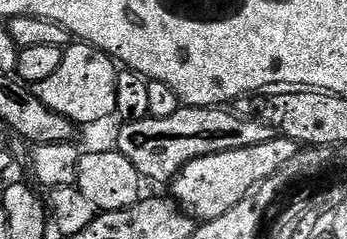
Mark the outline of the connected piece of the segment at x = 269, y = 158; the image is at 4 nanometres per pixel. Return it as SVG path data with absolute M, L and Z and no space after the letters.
M273 135L265 143L257 143L257 147L241 147L237 151L221 151L217 155L193 159L193 163L186 165L170 182L170 196L174 204L196 222L221 219L225 211L244 204L253 191L277 175L277 171L284 169L300 152L299 142L282 135Z

